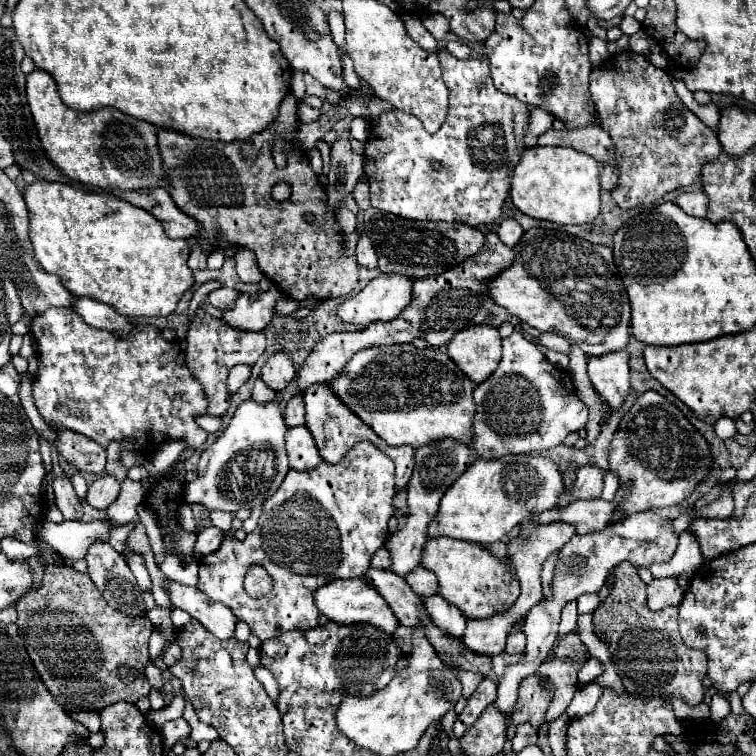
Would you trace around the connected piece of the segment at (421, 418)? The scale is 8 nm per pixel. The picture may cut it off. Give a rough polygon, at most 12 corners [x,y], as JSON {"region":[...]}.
{"region":[[436,348],[362,350],[330,384],[390,446],[472,446],[474,384]]}

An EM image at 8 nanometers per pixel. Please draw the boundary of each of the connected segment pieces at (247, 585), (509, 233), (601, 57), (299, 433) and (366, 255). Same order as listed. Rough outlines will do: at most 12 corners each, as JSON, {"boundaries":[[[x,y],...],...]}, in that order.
{"boundaries":[[[250,566],[244,590],[262,598],[272,590],[272,576],[264,566]],[[504,218],[498,238],[514,246],[522,236],[522,226],[514,218]],[[592,38],[588,56],[592,66],[608,60],[606,40]],[[306,426],[286,432],[294,470],[312,470],[322,462]],[[364,232],[356,246],[356,260],[376,268],[376,250]]]}

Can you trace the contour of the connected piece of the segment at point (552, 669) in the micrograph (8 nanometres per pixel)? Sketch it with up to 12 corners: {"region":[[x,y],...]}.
{"region":[[552,656],[536,668],[550,678],[548,722],[568,708],[579,687],[576,658]]}

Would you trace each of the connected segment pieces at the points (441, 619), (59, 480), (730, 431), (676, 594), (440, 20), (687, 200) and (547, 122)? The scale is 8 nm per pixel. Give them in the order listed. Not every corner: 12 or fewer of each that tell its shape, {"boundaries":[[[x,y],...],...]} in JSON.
{"boundaries":[[[428,596],[424,606],[432,624],[462,638],[466,616],[442,596]],[[68,474],[52,480],[56,506],[66,520],[82,516]],[[720,418],[716,428],[718,438],[734,438],[736,426],[730,418]],[[678,578],[648,584],[650,610],[680,606],[684,588]],[[430,14],[422,22],[436,40],[450,34],[442,14]],[[702,190],[684,192],[676,204],[690,216],[706,218],[708,196]],[[530,108],[530,128],[526,146],[552,128],[556,118],[546,110]]]}

